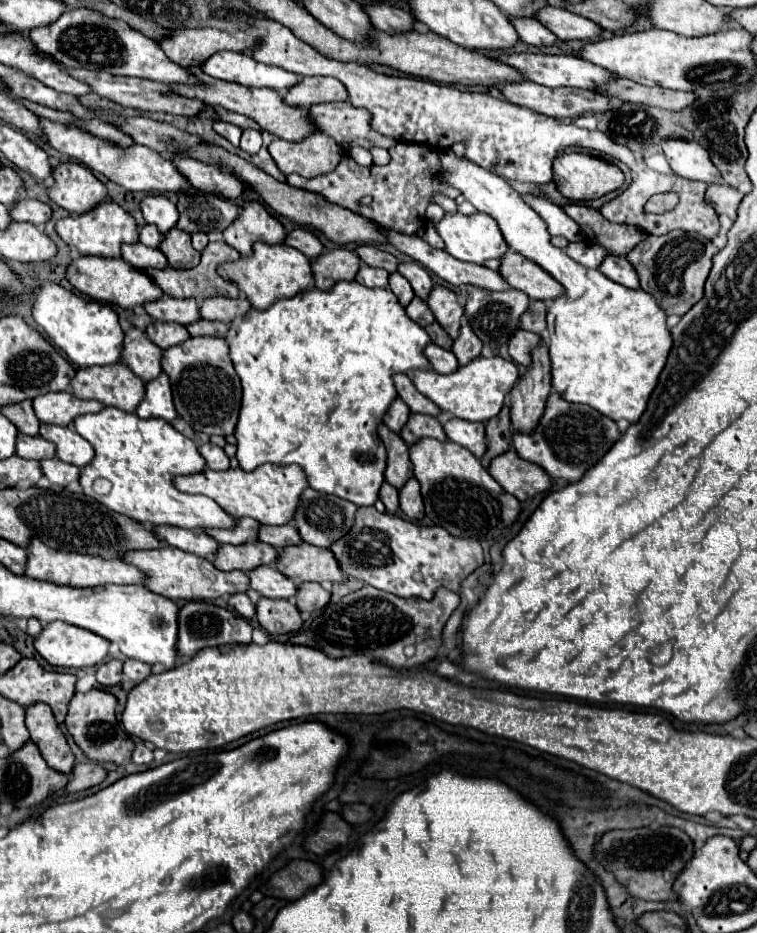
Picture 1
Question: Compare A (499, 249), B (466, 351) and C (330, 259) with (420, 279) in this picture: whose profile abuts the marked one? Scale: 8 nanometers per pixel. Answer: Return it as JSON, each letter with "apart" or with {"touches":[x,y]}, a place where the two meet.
{"A":"apart","B":"apart","C":"apart"}

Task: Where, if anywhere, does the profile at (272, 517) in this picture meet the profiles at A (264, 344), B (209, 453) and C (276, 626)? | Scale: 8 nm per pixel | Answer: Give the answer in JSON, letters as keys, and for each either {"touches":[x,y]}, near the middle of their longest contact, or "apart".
{"A":{"touches":[279,465]},"B":{"touches":[217,470]},"C":"apart"}

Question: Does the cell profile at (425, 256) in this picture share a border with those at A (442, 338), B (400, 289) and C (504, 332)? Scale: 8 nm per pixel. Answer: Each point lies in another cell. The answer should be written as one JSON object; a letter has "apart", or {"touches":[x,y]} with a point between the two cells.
{"A":"apart","B":"apart","C":{"touches":[487,289]}}

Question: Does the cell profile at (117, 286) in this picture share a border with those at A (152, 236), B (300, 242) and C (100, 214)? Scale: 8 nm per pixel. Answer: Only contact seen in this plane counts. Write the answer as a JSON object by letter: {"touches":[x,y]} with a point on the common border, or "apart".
{"A":"apart","B":"apart","C":{"touches":[100,256]}}

